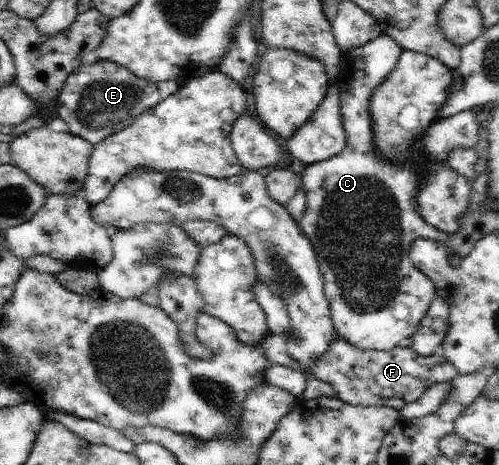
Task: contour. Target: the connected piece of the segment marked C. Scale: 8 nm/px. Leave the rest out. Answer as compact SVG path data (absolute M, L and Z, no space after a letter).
M383 33L359 48L351 48L342 53L340 66L343 72L341 77L336 78L335 84L340 87L339 102L347 144L337 156L307 165L300 174L299 188L307 194L307 210L303 218L299 218L298 225L308 236L317 255L317 264L325 281L324 295L329 304L334 333L336 338L343 338L359 350L388 351L409 342L419 328L419 322L427 314L429 304L437 297L433 282L413 264L409 250L417 238L445 243L450 236L419 219L417 194L419 184L425 178L425 174L419 172L421 166L413 168L409 162L397 166L397 162L381 160L373 144L373 126L369 112L371 94L395 70L401 54L403 52L399 44Z

